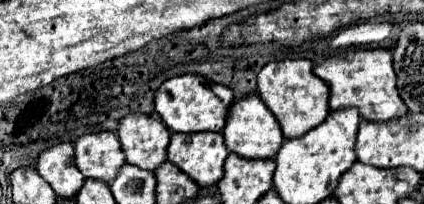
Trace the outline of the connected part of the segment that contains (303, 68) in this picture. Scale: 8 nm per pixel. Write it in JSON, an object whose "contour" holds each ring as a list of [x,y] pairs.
{"contour":[[[283,59],[267,63],[257,75],[257,87],[263,103],[271,109],[287,139],[305,135],[329,115],[329,89],[325,81],[313,73],[311,59]]]}

